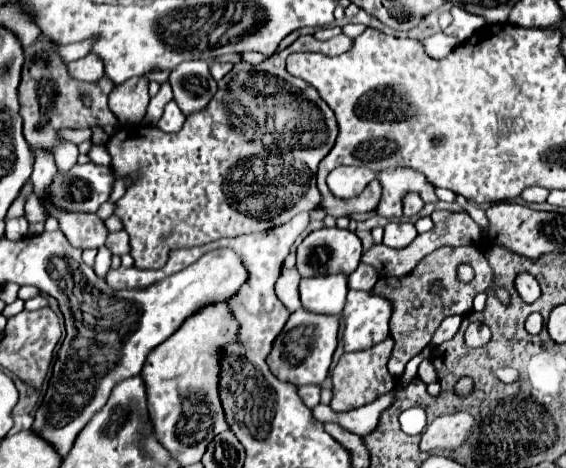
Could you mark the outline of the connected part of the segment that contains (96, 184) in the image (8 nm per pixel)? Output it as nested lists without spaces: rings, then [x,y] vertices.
[[[77,162],[67,172],[57,170],[49,186],[47,202],[69,212],[96,213],[108,201],[113,182],[115,178],[109,166]]]

